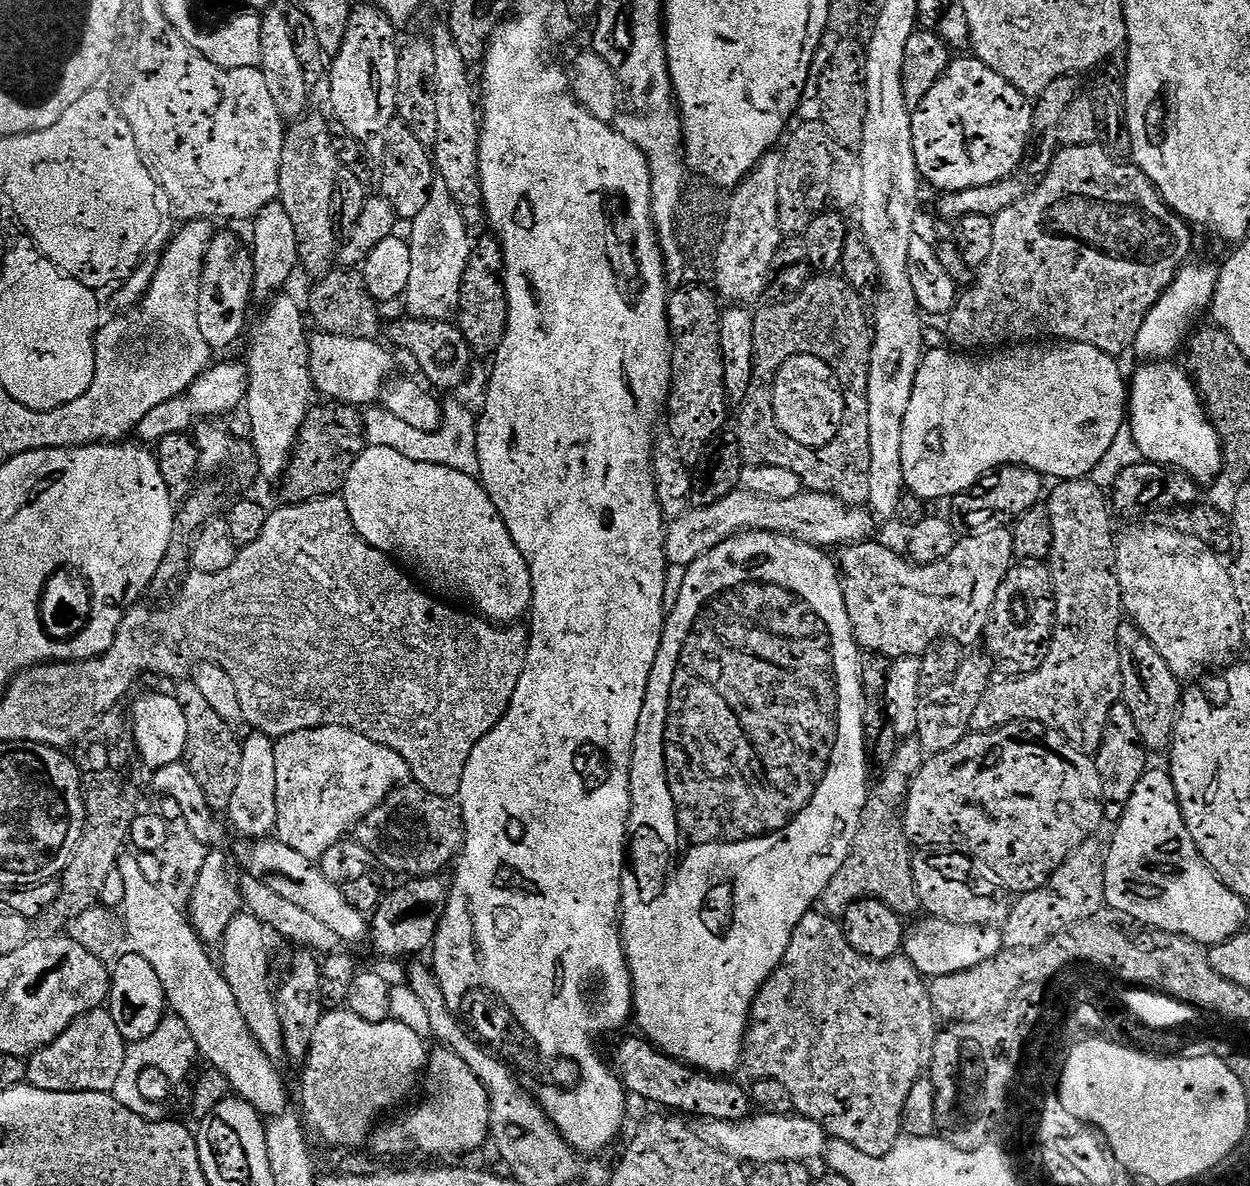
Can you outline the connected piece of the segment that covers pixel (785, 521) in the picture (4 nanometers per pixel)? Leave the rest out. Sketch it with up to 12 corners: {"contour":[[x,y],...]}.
{"contour":[[737,490],[673,519],[669,564],[740,532],[783,532],[825,550],[867,541],[873,513],[837,496]]}

